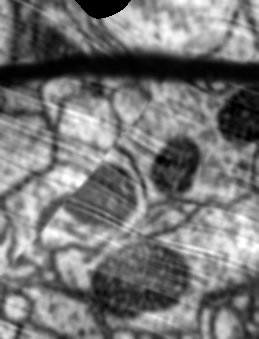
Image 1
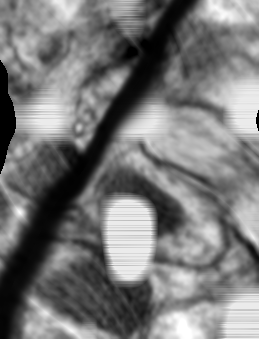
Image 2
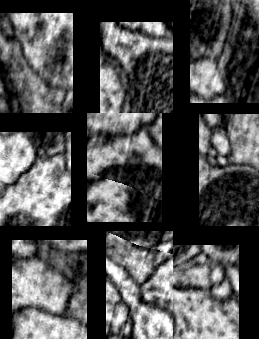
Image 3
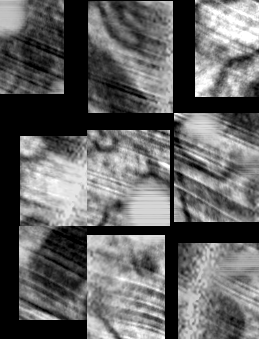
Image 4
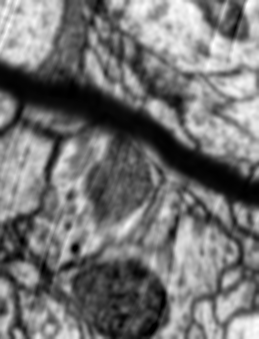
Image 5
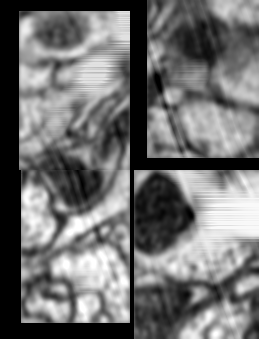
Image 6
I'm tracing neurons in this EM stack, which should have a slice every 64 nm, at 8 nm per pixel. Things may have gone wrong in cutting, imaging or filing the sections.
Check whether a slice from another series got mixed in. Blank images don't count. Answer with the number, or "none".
none

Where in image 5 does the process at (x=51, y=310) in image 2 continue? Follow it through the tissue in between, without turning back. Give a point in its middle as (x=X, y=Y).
(x=146, y=317)

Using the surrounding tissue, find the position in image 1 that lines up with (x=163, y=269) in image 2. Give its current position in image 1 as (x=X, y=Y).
(x=79, y=256)

